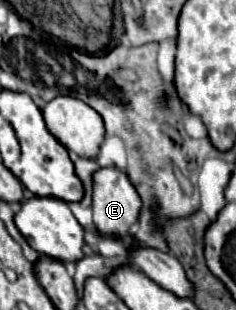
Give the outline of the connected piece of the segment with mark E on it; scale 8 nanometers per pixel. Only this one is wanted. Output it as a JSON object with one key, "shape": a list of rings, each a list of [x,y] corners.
{"shape":[[[100,167],[92,175],[92,209],[94,209],[94,227],[110,239],[122,239],[128,235],[128,227],[138,219],[142,201],[136,187],[130,183],[128,175],[118,167]]]}

